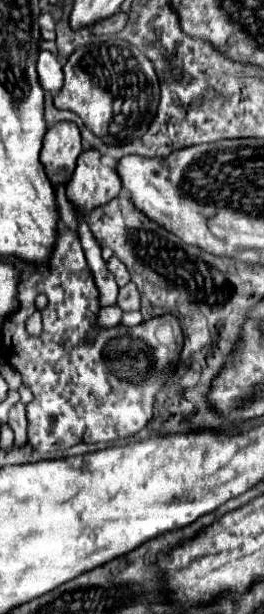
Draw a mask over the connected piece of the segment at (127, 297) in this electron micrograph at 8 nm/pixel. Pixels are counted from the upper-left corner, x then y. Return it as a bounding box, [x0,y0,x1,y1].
[117,281,141,311]

